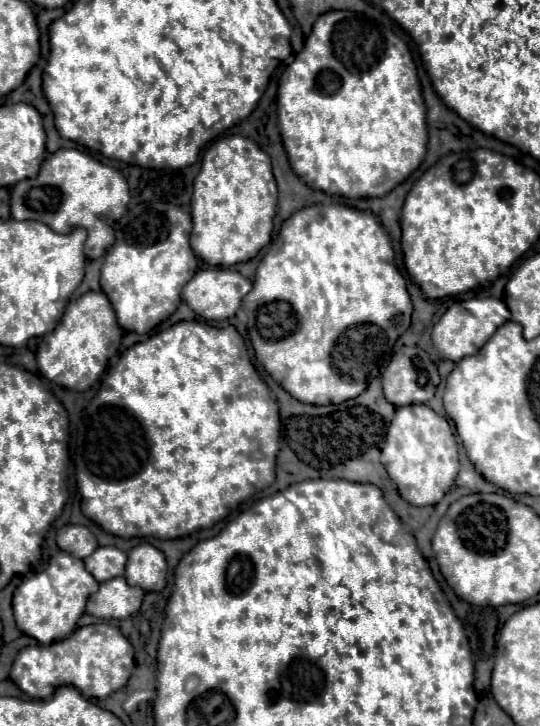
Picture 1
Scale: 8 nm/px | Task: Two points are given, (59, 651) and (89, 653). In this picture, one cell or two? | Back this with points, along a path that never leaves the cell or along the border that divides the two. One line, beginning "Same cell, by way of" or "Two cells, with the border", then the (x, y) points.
Same cell, by way of (75, 645)

